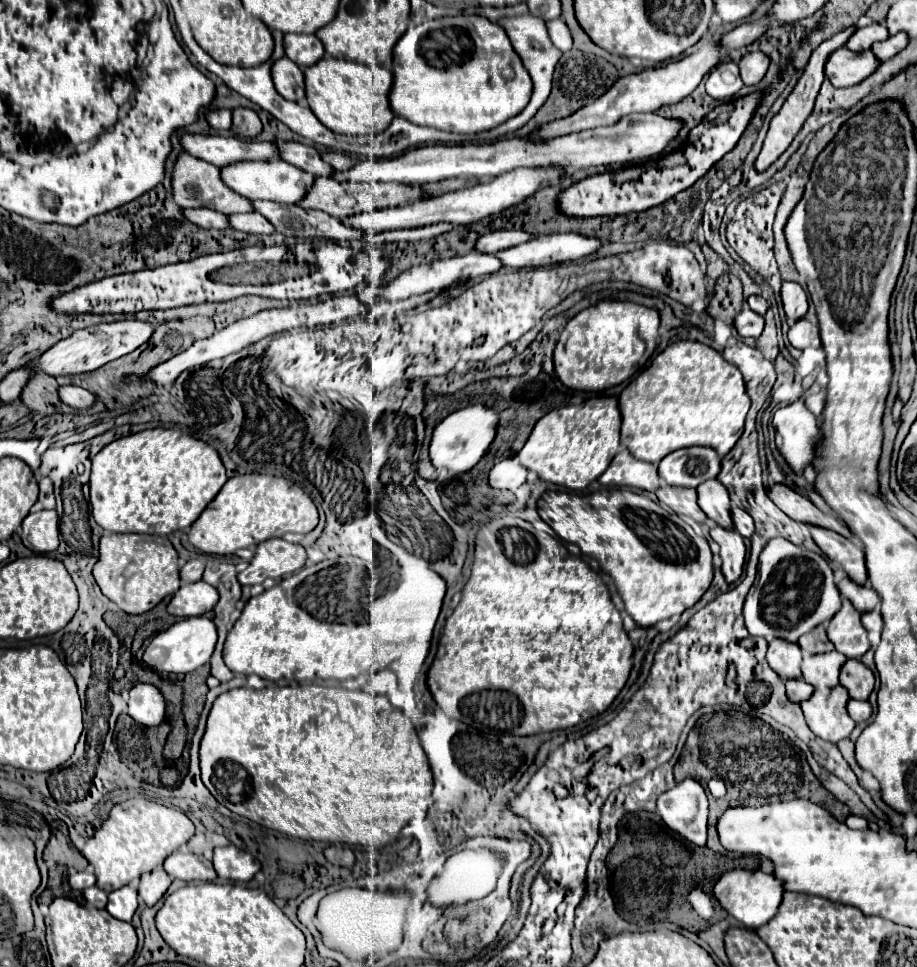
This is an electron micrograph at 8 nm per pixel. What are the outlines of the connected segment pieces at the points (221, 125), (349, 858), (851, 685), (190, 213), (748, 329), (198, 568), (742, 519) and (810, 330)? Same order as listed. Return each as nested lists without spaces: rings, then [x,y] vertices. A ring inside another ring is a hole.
[[[212,110],[206,114],[206,120],[214,130],[230,130],[232,126],[230,110]]]
[[[328,846],[324,850],[324,856],[328,858],[328,862],[338,866],[346,866],[346,868],[354,866],[354,852],[348,846]]]
[[[846,660],[840,670],[840,684],[844,684],[850,692],[850,698],[868,700],[874,690],[874,674],[860,660]]]
[[[184,208],[184,218],[198,228],[228,228],[228,218],[216,210],[208,208]]]
[[[744,306],[734,318],[734,326],[742,338],[758,338],[764,330],[764,318]]]
[[[200,558],[188,560],[180,568],[180,580],[182,580],[182,584],[186,584],[186,582],[198,582],[202,578],[202,572],[204,572],[204,562]]]
[[[732,506],[732,520],[734,520],[736,530],[738,530],[744,538],[750,538],[750,536],[754,534],[754,520],[752,520],[750,514],[744,512],[742,508]]]
[[[800,318],[790,330],[788,330],[788,340],[794,348],[804,350],[808,346],[820,346],[820,338],[816,334],[816,326],[812,326],[806,318]]]

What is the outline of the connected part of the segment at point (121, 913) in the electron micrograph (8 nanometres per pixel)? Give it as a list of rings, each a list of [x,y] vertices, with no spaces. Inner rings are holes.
[[[122,886],[120,890],[112,892],[108,896],[108,904],[106,904],[106,912],[122,922],[130,922],[132,914],[138,908],[138,892],[137,887]]]

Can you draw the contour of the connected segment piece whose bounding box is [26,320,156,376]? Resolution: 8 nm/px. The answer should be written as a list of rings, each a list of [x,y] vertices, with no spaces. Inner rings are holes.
[[[132,320],[132,322],[112,322],[112,324],[98,324],[84,328],[80,332],[74,332],[72,336],[60,340],[48,352],[42,356],[36,356],[36,360],[30,360],[26,368],[30,368],[32,374],[48,374],[48,376],[74,376],[82,372],[92,372],[100,366],[104,366],[110,360],[116,360],[124,354],[130,354],[136,350],[140,344],[144,344],[150,334],[154,332],[154,324]]]

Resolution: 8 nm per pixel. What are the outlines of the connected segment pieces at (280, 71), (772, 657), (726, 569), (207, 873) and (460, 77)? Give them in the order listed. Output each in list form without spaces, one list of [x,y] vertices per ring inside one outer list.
[[[286,56],[272,64],[270,74],[272,74],[274,88],[286,100],[302,102],[306,98],[304,96],[304,76],[302,76],[302,70],[292,60],[288,60]]]
[[[772,640],[768,644],[768,664],[782,678],[798,678],[802,652],[798,644],[788,644],[788,640]]]
[[[714,524],[710,528],[710,536],[720,546],[722,572],[724,572],[726,580],[730,584],[736,582],[742,574],[742,564],[744,564],[744,556],[746,556],[744,538],[736,530],[728,532],[728,528],[718,528],[718,524]]]
[[[172,852],[162,868],[168,872],[170,878],[178,878],[178,880],[216,880],[216,872],[212,868],[212,864],[206,864],[202,858],[198,858],[196,854],[190,852]]]
[[[476,14],[426,20],[418,26],[410,24],[404,36],[396,42],[392,74],[394,84],[388,98],[396,116],[404,116],[406,120],[412,120],[412,124],[424,124],[428,128],[456,134],[478,134],[496,128],[522,112],[532,94],[532,80],[522,66],[522,60],[516,56],[504,28]]]

